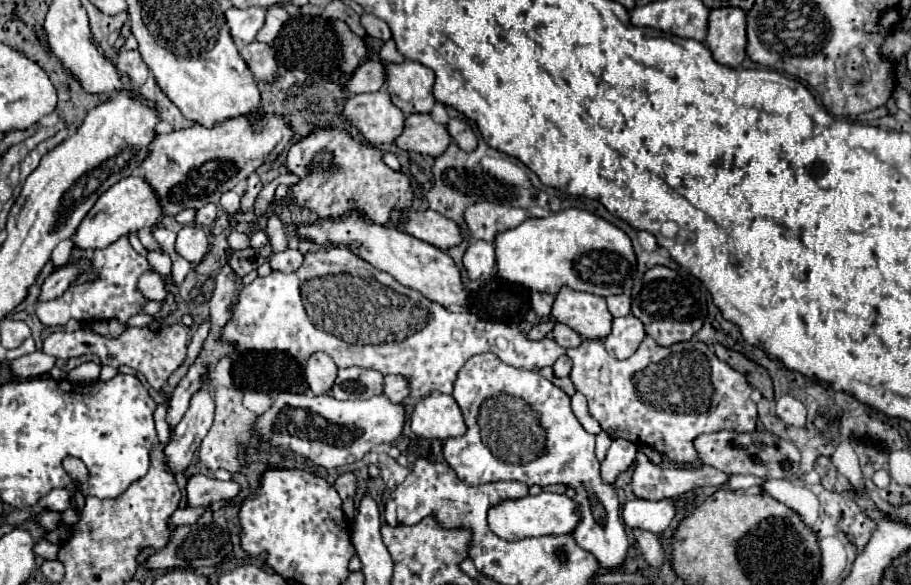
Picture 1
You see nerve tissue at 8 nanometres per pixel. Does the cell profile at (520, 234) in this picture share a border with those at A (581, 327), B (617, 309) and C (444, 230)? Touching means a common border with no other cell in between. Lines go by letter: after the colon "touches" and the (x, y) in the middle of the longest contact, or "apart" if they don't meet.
A: touches (580, 291)
B: touches (617, 294)
C: apart

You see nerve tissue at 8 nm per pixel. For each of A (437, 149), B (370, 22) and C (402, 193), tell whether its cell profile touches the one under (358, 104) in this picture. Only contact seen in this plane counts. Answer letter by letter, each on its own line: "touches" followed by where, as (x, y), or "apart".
A: touches (402, 130)
B: apart
C: touches (370, 143)

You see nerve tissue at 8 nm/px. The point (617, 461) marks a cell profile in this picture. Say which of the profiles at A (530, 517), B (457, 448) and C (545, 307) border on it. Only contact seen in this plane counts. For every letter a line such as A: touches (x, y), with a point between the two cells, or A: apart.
A: apart
B: touches (601, 477)
C: apart

